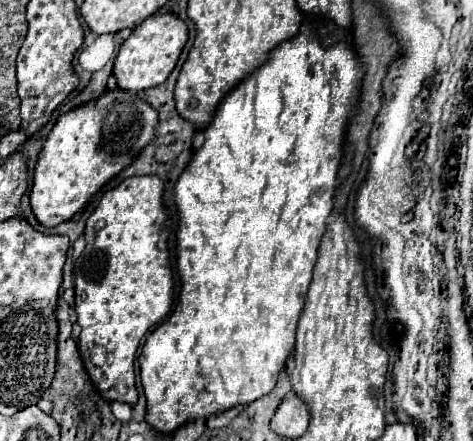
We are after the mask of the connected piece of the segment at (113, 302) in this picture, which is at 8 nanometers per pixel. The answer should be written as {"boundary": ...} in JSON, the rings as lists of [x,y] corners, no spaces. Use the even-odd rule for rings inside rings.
{"boundary":[[[128,178],[116,188],[108,190],[98,208],[86,222],[84,238],[86,248],[74,264],[74,290],[76,290],[76,314],[80,326],[80,358],[88,372],[90,384],[98,394],[108,402],[126,402],[134,406],[138,402],[138,390],[134,382],[134,356],[140,340],[150,326],[160,322],[172,308],[172,270],[170,270],[170,252],[168,252],[168,216],[162,206],[162,180],[160,178]],[[102,346],[106,350],[106,362],[96,366],[90,358],[92,350]]]}

